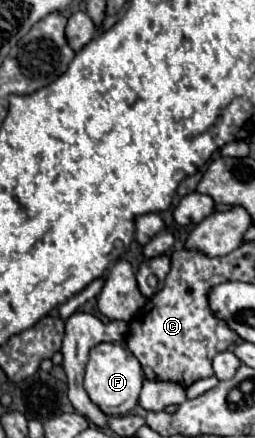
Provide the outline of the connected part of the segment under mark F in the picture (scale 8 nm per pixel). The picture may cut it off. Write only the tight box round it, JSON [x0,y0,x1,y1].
[84,342,142,416]

